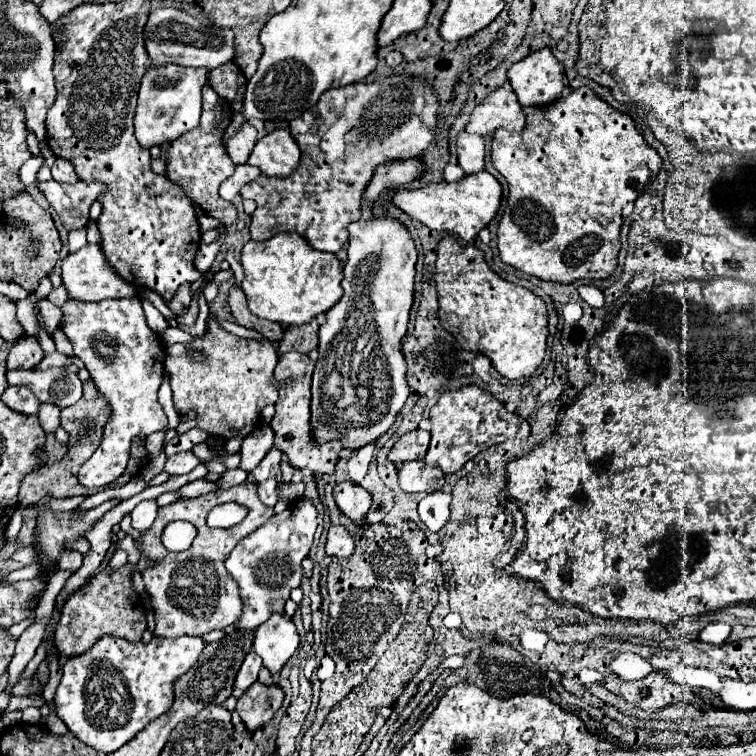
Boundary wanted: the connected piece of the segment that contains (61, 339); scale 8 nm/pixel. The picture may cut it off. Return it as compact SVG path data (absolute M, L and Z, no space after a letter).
M60 329L54 333L54 341L56 341L56 349L58 349L60 353L64 353L64 355L74 355L72 343L68 341L68 337L66 337Z

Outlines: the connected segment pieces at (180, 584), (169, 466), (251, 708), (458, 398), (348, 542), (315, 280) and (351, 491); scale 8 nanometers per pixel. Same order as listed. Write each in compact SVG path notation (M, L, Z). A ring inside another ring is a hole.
M242 483L218 493L208 493L192 499L180 499L172 505L160 507L158 517L154 525L142 533L142 545L144 551L150 559L156 559L158 565L152 569L146 569L142 573L146 591L150 593L152 605L154 605L154 619L156 619L156 629L154 633L158 637L180 637L180 635L204 635L214 629L224 629L232 623L238 621L242 613L242 599L238 593L236 581L228 575L224 569L224 561L228 553L252 531L256 531L264 521L268 521L274 515L272 507L266 507L256 493L256 485L252 483ZM226 501L234 501L238 505L244 505L248 509L248 515L242 519L242 523L228 527L228 529L210 529L206 527L206 515L214 505L222 505ZM170 521L188 521L196 527L198 535L194 537L194 543L182 551L182 553L172 553L166 551L160 535L164 527Z
M186 451L186 453L176 453L172 457L166 459L166 465L164 465L164 471L168 475L182 475L182 473L188 473L192 471L200 461L196 459L196 456L192 451Z
M258 681L244 691L236 703L236 713L240 715L246 729L252 733L264 727L284 701L284 691L278 685L260 685Z
M466 385L462 389L442 393L436 405L430 409L430 421L432 439L424 461L428 465L440 467L444 473L456 473L464 467L466 461L474 459L490 445L508 439L526 439L530 435L530 425L526 419L520 419L516 413L506 411L504 403L476 385Z
M332 525L326 537L326 555L350 557L354 553L354 539L342 525Z
M278 233L276 237L256 243L248 241L242 249L244 283L242 291L248 299L248 309L282 327L304 325L320 313L326 313L342 297L342 267L336 255L312 249L296 233Z
M344 481L344 483L336 485L334 499L336 499L338 509L346 517L350 517L352 521L364 519L368 509L370 509L370 503L372 503L372 495L364 487L360 487L356 483L350 483L350 481Z

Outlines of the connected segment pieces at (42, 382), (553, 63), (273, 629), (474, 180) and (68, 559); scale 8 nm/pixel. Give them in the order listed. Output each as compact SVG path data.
M52 367L46 371L8 371L6 379L10 385L32 389L42 403L52 403L60 409L74 405L82 397L82 381L78 379L78 373L64 367Z
M546 47L512 65L508 79L522 107L546 107L562 95L564 67Z
M272 615L264 625L256 629L254 651L262 657L264 667L276 675L294 655L298 643L300 639L294 623L284 615Z
M480 171L476 175L466 175L456 183L442 181L442 183L430 183L420 189L398 191L392 197L392 201L412 219L422 221L430 229L448 231L464 241L472 241L474 237L478 237L480 229L484 229L496 217L502 201L502 189L496 177L492 177L488 171Z
M65 551L59 557L58 568L75 572L82 566L83 558L84 556L78 551Z

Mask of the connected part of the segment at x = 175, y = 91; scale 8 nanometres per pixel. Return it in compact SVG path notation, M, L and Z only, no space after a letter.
M168 63L160 69L148 69L140 91L138 91L138 107L134 117L134 137L144 149L154 145L170 143L190 129L198 127L202 113L202 87L208 79L208 69L204 67L182 67L176 63Z

